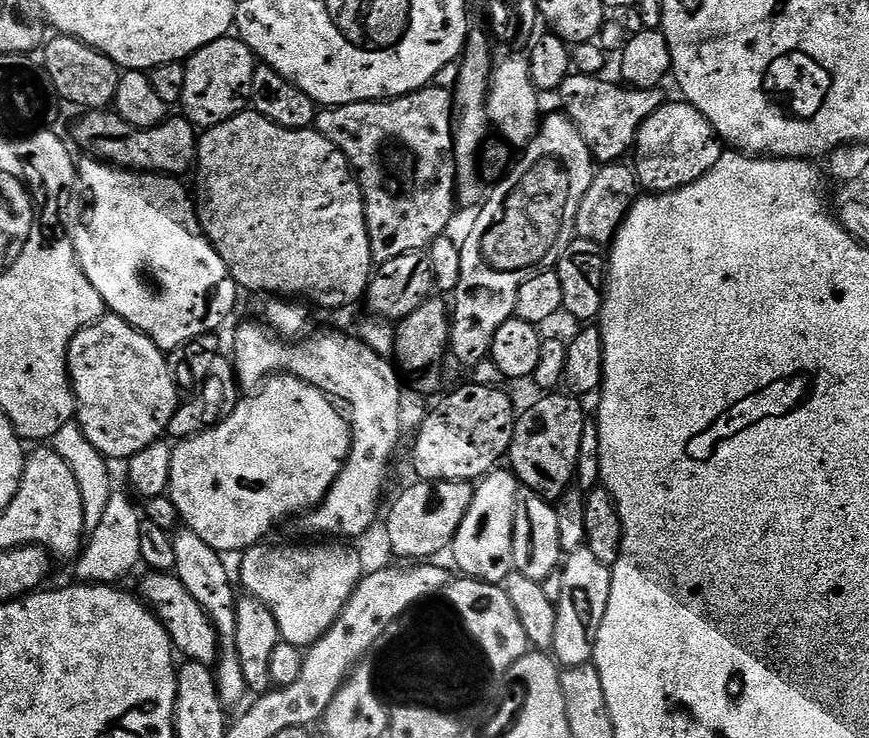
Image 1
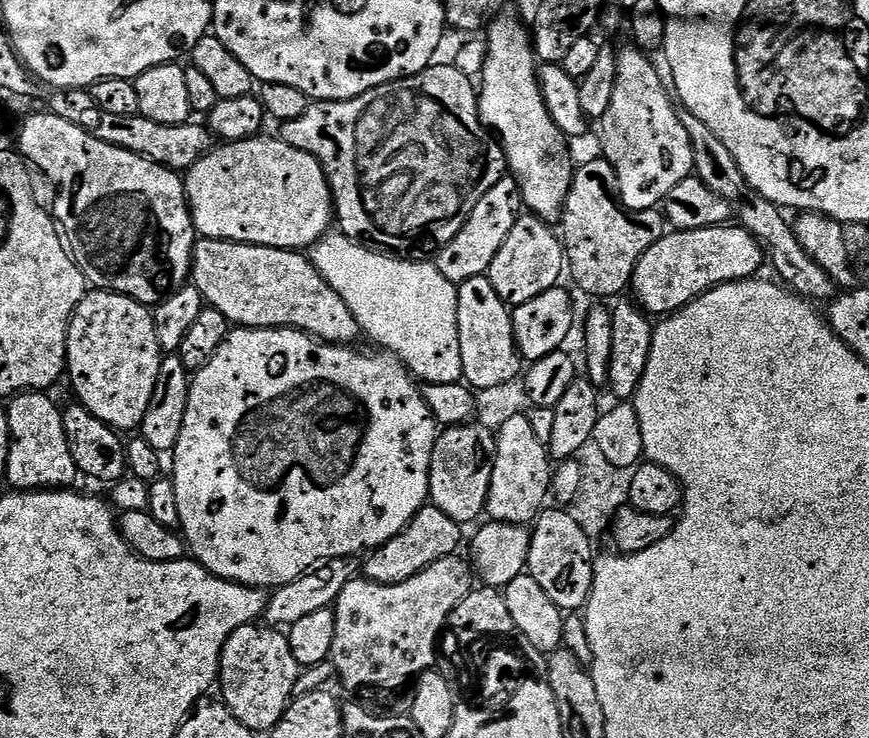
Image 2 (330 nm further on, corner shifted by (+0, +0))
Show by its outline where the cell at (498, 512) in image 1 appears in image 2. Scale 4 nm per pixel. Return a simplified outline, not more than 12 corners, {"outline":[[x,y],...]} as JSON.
{"outline":[[524,414],[495,433],[487,519],[531,525],[554,468]]}

